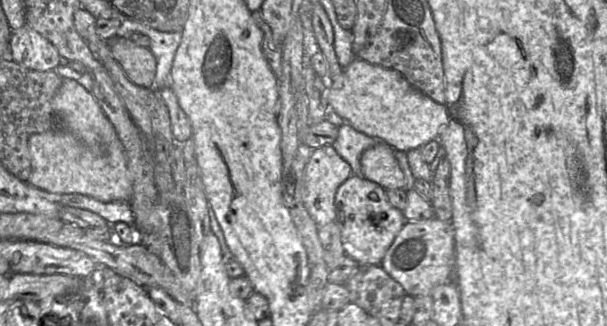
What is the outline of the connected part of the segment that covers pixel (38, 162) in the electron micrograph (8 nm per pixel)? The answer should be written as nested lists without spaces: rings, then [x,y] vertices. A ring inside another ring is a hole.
[[[64,78],[52,100],[55,126],[29,137],[31,174],[27,183],[49,193],[87,195],[102,202],[128,201],[132,184],[123,145],[91,92]]]

